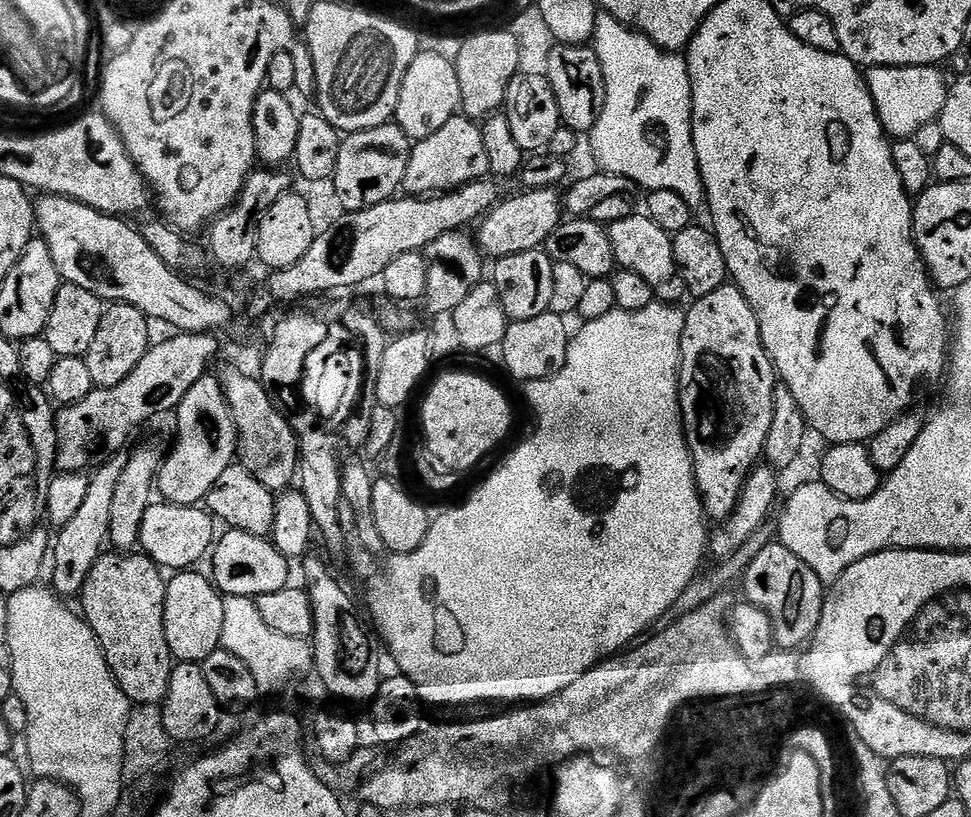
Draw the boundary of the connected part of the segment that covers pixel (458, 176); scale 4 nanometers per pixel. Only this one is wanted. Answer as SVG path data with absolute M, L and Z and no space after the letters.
M458 114L441 126L430 138L415 141L406 166L403 191L409 196L430 196L441 192L452 192L475 180L489 175L486 149L483 146L481 125L475 119Z

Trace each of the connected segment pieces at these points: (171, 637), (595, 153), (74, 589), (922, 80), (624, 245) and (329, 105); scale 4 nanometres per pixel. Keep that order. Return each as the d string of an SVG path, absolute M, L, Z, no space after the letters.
M180 570L173 576L176 577L167 581L168 589L164 595L166 642L172 651L173 661L199 664L220 647L224 596L211 579L195 570Z
M603 10L596 13L596 29L592 35L591 43L596 49L596 57L602 66L602 74L606 82L606 102L602 106L602 114L598 118L598 122L593 126L590 133L592 156L600 163L597 165L610 174L618 174L622 178L630 178L637 189L644 188L643 190L648 192L653 192L654 190L674 190L674 194L678 194L678 198L682 198L682 202L686 202L693 210L699 209L699 204L701 207L705 203L706 197L704 195L702 174L698 166L698 158L694 150L694 138L692 137L692 83L688 73L687 59L683 55L674 52L665 52L649 36L621 24L619 20L616 20L610 13Z
M125 453L114 455L106 463L95 469L89 477L85 501L80 509L62 529L57 531L52 544L52 572L51 589L62 598L77 597L84 588L85 580L89 576L94 562L103 553L103 544L106 544L109 524L111 500L114 499L115 487L122 478L122 472L126 468L128 456Z
M878 66L869 68L866 72L868 89L874 98L874 106L884 131L896 140L915 138L922 126L939 121L940 111L946 106L949 81L944 81L941 69L936 66L923 68L891 68Z
M634 214L630 218L622 218L622 222L607 225L610 246L614 246L614 258L620 268L634 270L634 274L642 274L646 278L650 290L654 290L656 300L666 304L676 304L685 299L686 289L678 266L674 262L674 246L672 237L655 222L650 222L646 214Z
M368 28L342 48L338 64L314 64L315 107L341 134L382 126L395 117L406 70L410 70L410 64L396 64L396 52L390 38L380 30L372 32L372 28Z

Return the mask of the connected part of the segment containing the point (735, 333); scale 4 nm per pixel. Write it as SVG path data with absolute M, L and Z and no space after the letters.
M726 282L718 290L713 290L711 294L699 297L696 304L691 309L687 309L684 318L684 329L682 330L682 346L680 347L680 413L684 416L684 437L688 443L688 449L692 455L692 465L696 475L696 485L700 491L700 501L704 503L705 517L716 519L716 522L725 521L735 509L743 492L744 483L748 480L753 469L761 463L765 455L765 444L767 435L770 434L771 422L774 421L774 394L778 385L778 377L775 368L772 366L772 359L768 357L768 352L764 348L764 343L760 337L760 327L758 318L746 302L742 290L731 282Z

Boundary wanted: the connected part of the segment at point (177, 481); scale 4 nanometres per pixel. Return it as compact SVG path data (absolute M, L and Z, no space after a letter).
M212 374L190 386L186 398L174 410L176 445L165 455L158 473L158 492L165 501L178 506L196 506L207 501L214 482L237 459L236 427L226 402L224 385Z

